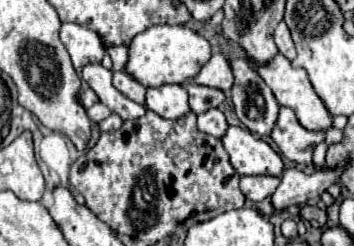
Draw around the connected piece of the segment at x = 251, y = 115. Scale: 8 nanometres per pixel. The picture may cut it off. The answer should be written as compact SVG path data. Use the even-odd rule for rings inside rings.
M231 59L231 67L235 75L231 99L239 121L259 137L271 135L279 117L279 103L273 91L245 59Z

